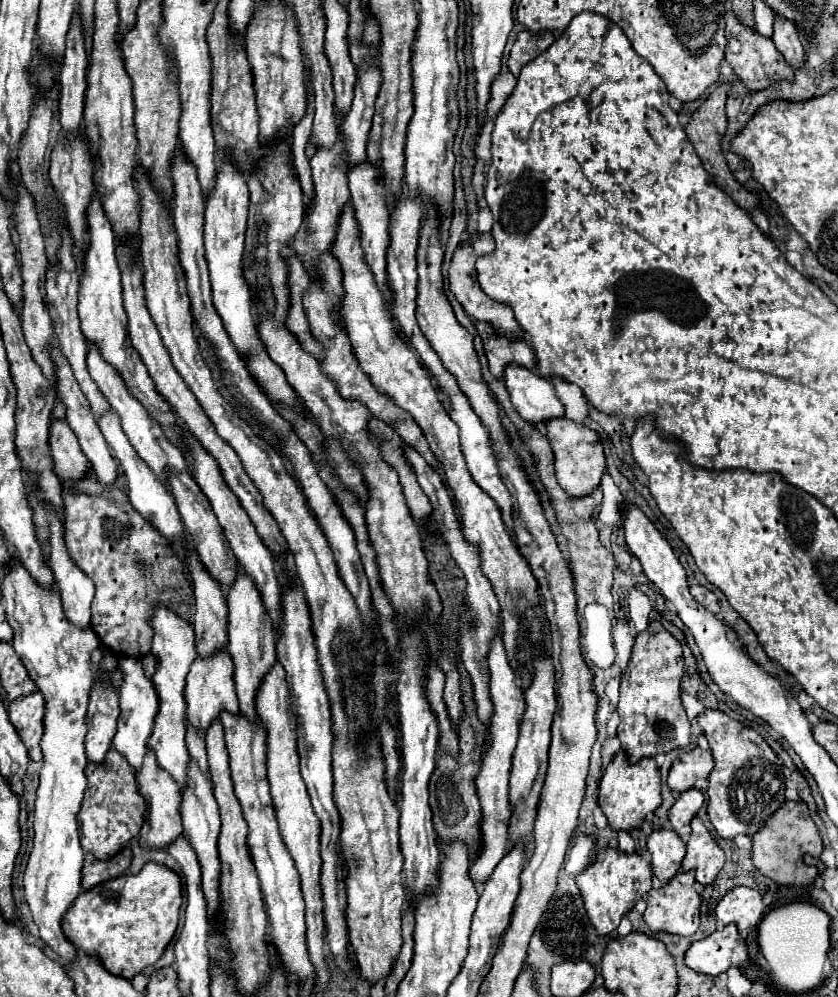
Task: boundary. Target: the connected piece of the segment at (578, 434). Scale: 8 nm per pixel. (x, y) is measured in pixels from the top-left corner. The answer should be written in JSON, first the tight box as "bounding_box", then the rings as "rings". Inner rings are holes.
{"bounding_box":[547,417,607,497],"rings":[[[567,417],[555,419],[553,423],[547,423],[547,431],[549,431],[549,443],[555,455],[555,475],[557,475],[557,483],[573,497],[587,497],[593,493],[593,489],[599,487],[601,477],[607,469],[605,463],[605,455],[603,455],[603,447],[599,441],[597,431],[575,423]]]}

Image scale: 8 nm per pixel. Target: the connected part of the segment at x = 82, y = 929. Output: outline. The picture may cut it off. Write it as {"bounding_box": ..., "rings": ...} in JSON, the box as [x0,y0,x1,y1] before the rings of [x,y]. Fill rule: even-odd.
{"bounding_box":[61,863,181,979],"rings":[[[147,863],[137,875],[121,875],[117,879],[103,881],[93,889],[81,893],[69,907],[69,911],[63,915],[61,927],[65,937],[77,947],[79,953],[99,957],[101,965],[109,973],[133,979],[137,973],[153,965],[163,955],[165,947],[175,935],[179,921],[179,907],[181,907],[181,881],[177,873],[173,873],[163,865]]]}

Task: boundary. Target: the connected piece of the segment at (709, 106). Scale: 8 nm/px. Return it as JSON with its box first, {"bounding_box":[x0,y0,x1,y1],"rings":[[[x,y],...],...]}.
{"bounding_box":[685,81,759,211],"rings":[[[725,81],[723,85],[717,85],[715,91],[703,101],[703,105],[699,109],[695,109],[691,115],[689,115],[689,123],[685,127],[685,133],[689,137],[689,143],[695,147],[705,171],[711,175],[711,179],[715,181],[717,187],[721,187],[739,207],[743,207],[745,211],[753,209],[753,207],[759,207],[759,199],[749,193],[747,189],[743,189],[737,179],[731,175],[729,167],[727,167],[727,161],[723,157],[723,151],[721,151],[721,145],[719,145],[719,139],[721,135],[725,133],[725,125],[727,125],[727,117],[725,117],[725,101],[727,101],[727,93],[733,89],[733,83],[731,81]]]}

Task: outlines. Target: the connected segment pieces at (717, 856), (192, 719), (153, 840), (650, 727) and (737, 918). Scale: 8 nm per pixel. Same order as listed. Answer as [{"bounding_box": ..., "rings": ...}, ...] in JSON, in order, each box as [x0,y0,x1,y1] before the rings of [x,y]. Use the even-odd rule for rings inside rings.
[{"bounding_box":[683,817,725,885],"rings":[[[699,817],[691,821],[691,835],[687,841],[687,853],[683,857],[683,869],[695,869],[695,877],[701,885],[711,885],[717,873],[723,869],[725,853],[713,841],[711,833]]]},{"bounding_box":[185,651,239,737],"rings":[[[217,651],[213,659],[195,659],[191,665],[191,671],[187,675],[185,685],[185,701],[189,703],[189,715],[187,721],[195,727],[195,731],[205,737],[209,727],[219,721],[221,711],[229,711],[231,715],[239,715],[239,703],[233,687],[233,661],[229,659],[227,651]]]},{"bounding_box":[139,749,183,849],"rings":[[[149,749],[149,755],[145,755],[145,767],[139,773],[139,791],[145,797],[147,807],[149,807],[145,815],[145,823],[139,833],[139,843],[149,849],[165,849],[183,833],[181,813],[179,813],[181,787],[177,787],[177,783],[173,783],[173,777],[165,769],[159,767],[151,749]]]},{"bounding_box":[617,621,691,763],"rings":[[[651,621],[649,627],[635,637],[627,673],[621,677],[621,699],[617,707],[621,717],[619,741],[629,763],[689,745],[691,723],[681,705],[681,677],[683,655],[679,641],[659,621]]]},{"bounding_box":[715,887,765,933],"rings":[[[733,887],[715,907],[715,915],[721,923],[735,923],[739,933],[751,933],[759,927],[765,905],[761,895],[749,887]]]}]

